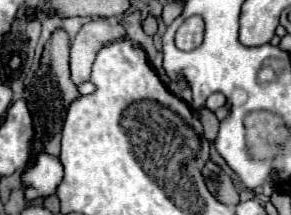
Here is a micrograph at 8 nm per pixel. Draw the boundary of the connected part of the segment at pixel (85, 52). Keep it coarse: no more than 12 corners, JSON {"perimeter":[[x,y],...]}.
{"perimeter":[[108,19],[86,23],[70,47],[74,85],[90,79],[96,53],[120,37]]}

